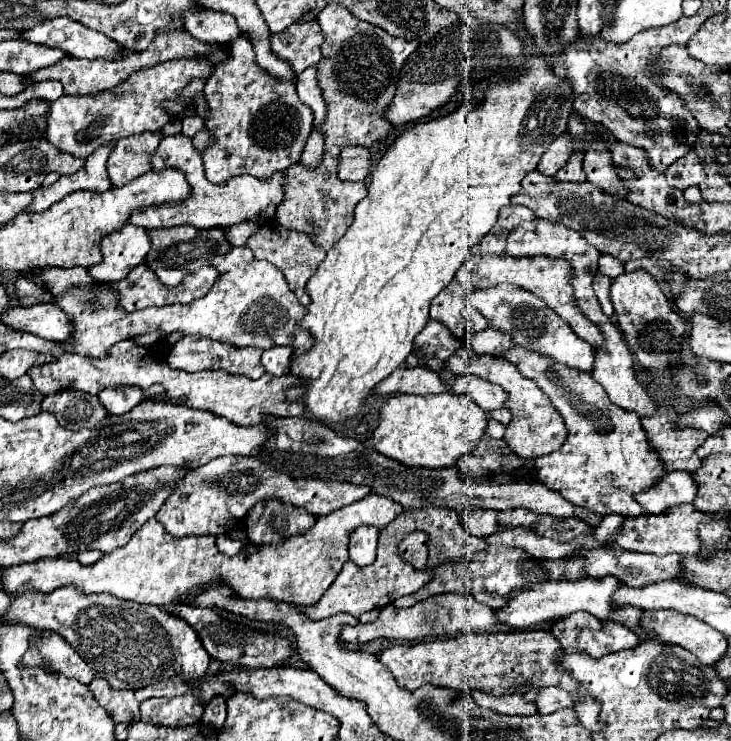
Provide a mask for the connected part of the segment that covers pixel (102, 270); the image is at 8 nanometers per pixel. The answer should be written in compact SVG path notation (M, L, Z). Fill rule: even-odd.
M126 225L124 229L102 239L102 263L92 265L88 273L98 283L116 283L128 277L128 273L140 265L144 265L144 257L148 257L152 243L144 227Z

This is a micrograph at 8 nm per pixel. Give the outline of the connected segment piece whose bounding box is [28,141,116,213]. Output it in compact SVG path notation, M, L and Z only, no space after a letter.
M110 141L110 145L102 145L100 149L96 149L96 153L92 153L92 157L84 159L84 167L80 171L76 171L74 175L60 177L48 189L44 189L44 187L36 189L32 193L34 203L28 207L28 211L40 213L40 211L48 209L52 203L60 201L62 197L66 197L74 191L108 191L112 185L108 179L106 161L108 161L114 145L116 145L116 141Z

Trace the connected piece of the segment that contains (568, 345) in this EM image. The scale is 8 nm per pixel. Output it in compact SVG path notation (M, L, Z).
M510 283L494 285L488 289L474 289L470 293L468 303L486 317L488 327L510 333L516 345L524 349L532 349L544 357L552 357L556 363L568 365L570 369L582 369L588 373L592 371L596 359L592 345L582 341L564 319L560 319L542 299L528 293L526 289L520 289Z

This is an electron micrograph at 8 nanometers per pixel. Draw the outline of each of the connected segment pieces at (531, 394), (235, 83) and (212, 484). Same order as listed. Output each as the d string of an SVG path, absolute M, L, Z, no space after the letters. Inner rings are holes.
M462 343L460 349L456 353L452 353L452 357L448 357L448 361L444 361L444 367L454 375L464 375L464 373L478 375L478 377L482 377L490 383L496 383L508 391L508 405L506 407L512 413L512 421L506 427L504 441L518 457L526 457L526 459L542 457L542 455L548 455L548 453L560 449L562 443L566 441L568 433L566 433L566 425L564 425L560 413L552 407L550 399L538 389L538 385L534 381L526 379L508 359L490 357L490 355L476 355L470 343Z
M246 37L232 41L226 65L222 63L214 71L204 87L210 107L210 117L204 123L216 137L216 143L202 153L208 181L222 185L236 175L266 179L298 163L314 117L312 109L298 99L296 85L268 77L256 65L252 43Z
M218 457L192 473L186 473L178 483L174 493L166 499L166 503L158 509L156 519L164 525L164 529L174 537L188 535L220 535L234 521L244 519L246 513L264 499L278 499L284 503L292 503L296 507L304 507L312 515L328 515L340 507L346 507L354 501L360 501L368 495L368 487L358 487L342 481L318 481L318 479L292 479L284 473L276 473L268 469L256 457Z

